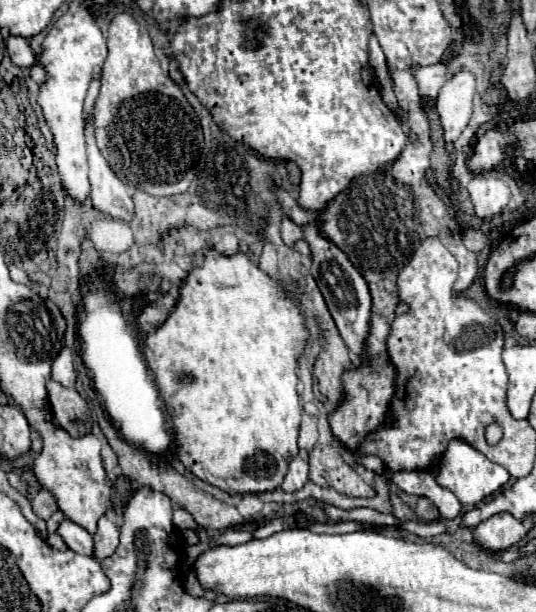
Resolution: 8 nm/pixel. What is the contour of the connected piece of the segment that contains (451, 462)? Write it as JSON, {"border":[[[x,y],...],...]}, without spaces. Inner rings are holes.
{"border":[[[452,439],[448,443],[448,447],[444,451],[444,457],[440,461],[440,473],[436,477],[436,481],[442,487],[450,489],[458,497],[458,501],[462,505],[480,503],[484,497],[488,497],[494,491],[498,491],[508,479],[510,479],[510,473],[502,465],[490,461],[486,455],[482,455],[476,447],[472,447],[464,439]]]}

